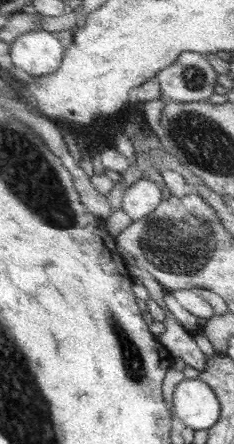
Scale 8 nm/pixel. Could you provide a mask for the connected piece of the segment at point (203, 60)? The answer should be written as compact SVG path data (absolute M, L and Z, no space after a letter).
M186 52L179 60L158 75L163 98L167 102L199 102L217 92L218 71L207 55Z

